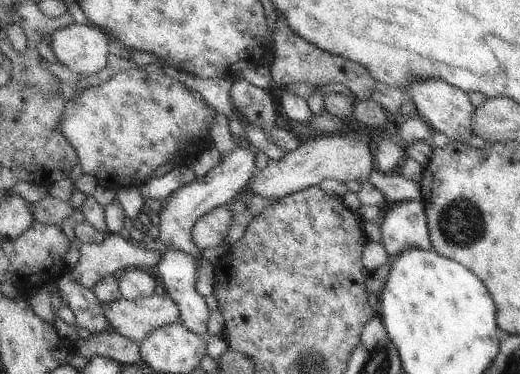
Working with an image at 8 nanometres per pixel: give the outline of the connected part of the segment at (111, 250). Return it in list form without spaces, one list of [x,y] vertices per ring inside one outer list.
[[[154,224],[151,226],[152,231],[147,236],[146,248],[133,246],[129,244],[119,233],[107,233],[107,236],[99,244],[81,244],[79,248],[80,259],[73,270],[70,270],[73,282],[93,290],[95,284],[104,277],[115,275],[119,270],[139,269],[154,272],[158,263],[167,252],[166,247],[161,244],[159,236],[155,233]]]

